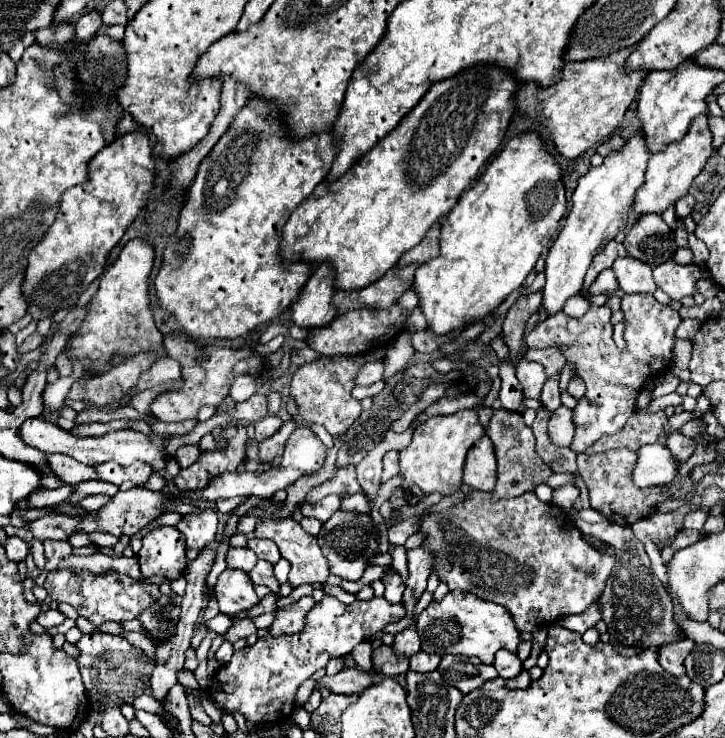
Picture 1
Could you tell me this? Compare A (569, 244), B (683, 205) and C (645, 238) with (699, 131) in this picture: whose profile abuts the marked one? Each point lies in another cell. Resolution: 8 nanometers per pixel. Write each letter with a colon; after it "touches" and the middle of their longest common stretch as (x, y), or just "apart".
A: touches (642, 185)
B: touches (681, 197)
C: touches (648, 213)

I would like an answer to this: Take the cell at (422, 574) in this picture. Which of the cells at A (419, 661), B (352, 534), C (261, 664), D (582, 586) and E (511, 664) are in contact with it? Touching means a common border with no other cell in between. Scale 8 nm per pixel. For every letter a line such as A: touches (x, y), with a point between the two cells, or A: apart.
A: apart
B: apart
C: touches (405, 608)
D: touches (431, 555)
E: apart

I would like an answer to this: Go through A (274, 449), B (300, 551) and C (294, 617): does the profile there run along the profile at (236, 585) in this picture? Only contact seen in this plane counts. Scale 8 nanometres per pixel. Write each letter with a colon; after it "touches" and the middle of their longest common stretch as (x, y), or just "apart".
A: apart
B: apart
C: apart

